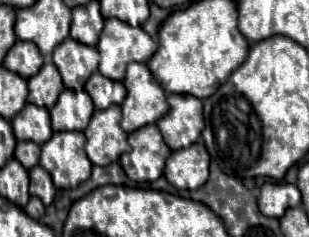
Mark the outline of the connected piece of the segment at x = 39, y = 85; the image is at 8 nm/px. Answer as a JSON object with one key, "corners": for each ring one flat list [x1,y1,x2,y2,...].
{"corners":[[45,62,41,70,27,80,27,86,29,86,27,102,45,108,53,108,53,102,57,102,57,96,65,88,61,82,61,74,57,66,53,66,53,62]]}

